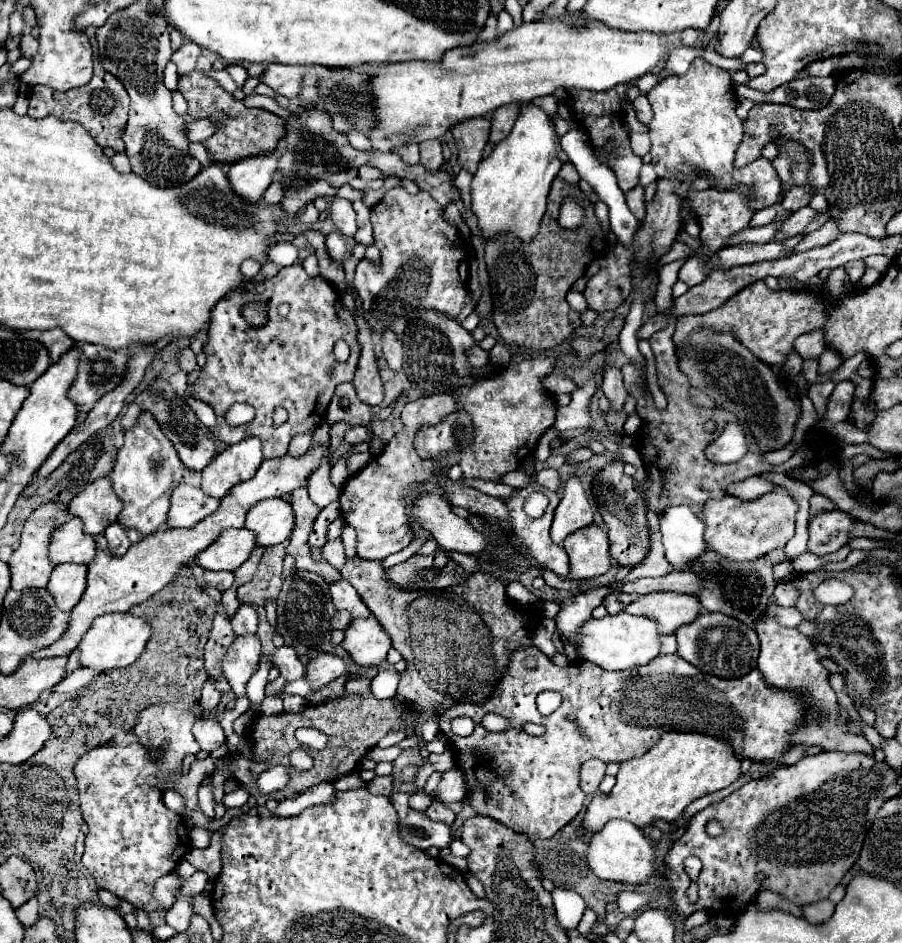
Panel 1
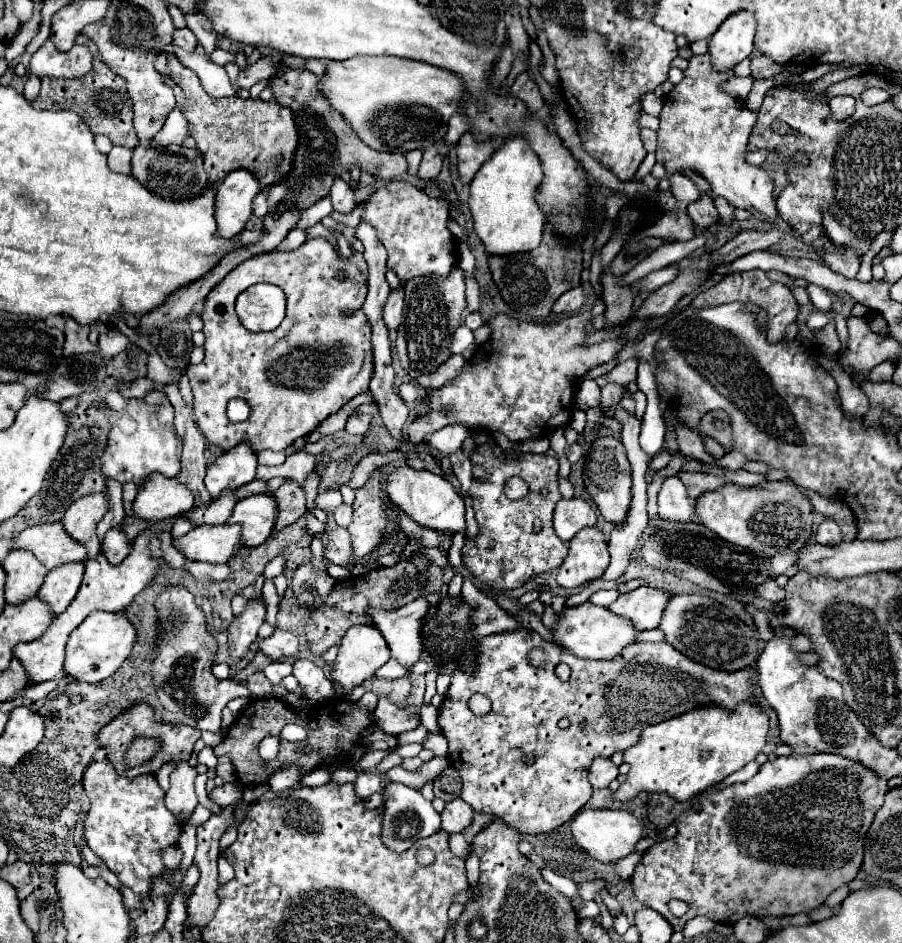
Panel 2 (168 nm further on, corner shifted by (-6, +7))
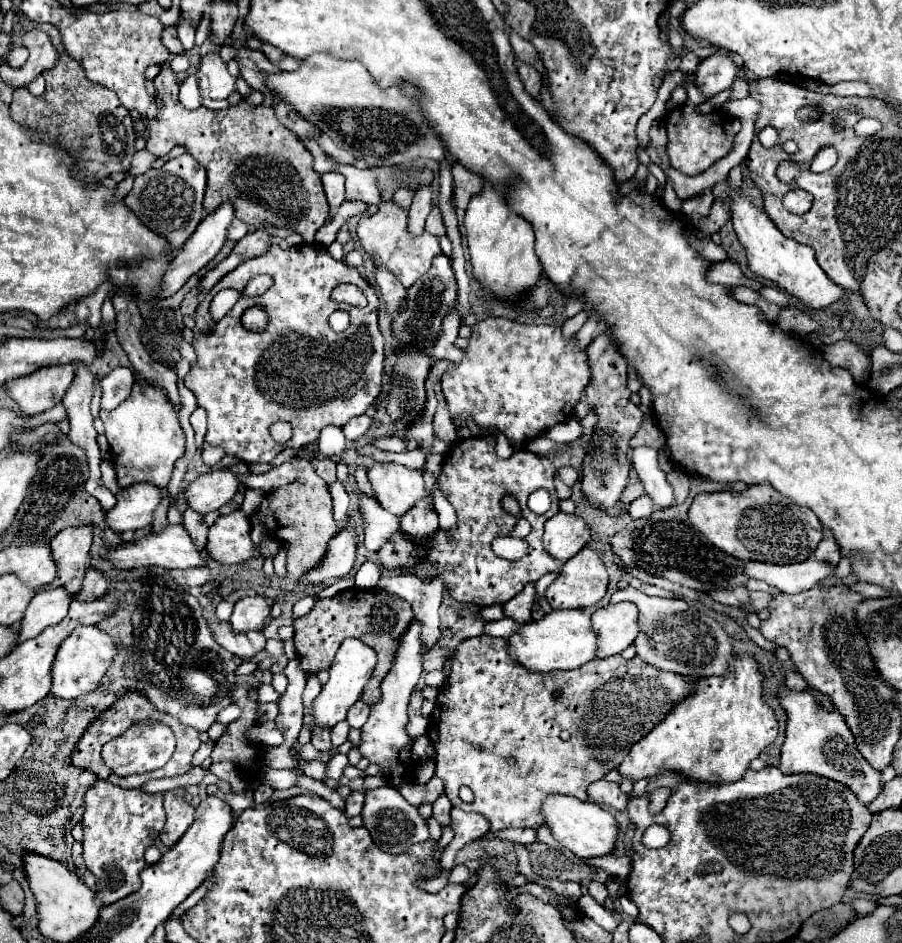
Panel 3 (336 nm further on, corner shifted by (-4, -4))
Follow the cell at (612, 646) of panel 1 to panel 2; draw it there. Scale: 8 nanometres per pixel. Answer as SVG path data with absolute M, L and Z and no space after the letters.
M591 602L579 604L575 608L565 608L563 616L551 632L555 636L555 644L561 644L579 658L591 660L613 660L613 656L619 656L619 652L623 652L627 644L637 642L639 636L635 624L627 622L625 616L615 616L613 612L609 612L609 608L595 606Z

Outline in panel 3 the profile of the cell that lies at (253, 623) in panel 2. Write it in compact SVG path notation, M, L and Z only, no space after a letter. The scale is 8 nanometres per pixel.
M261 595L253 597L243 597L235 603L233 613L231 613L231 625L235 631L245 633L245 631L259 631L269 617L269 605L267 599Z

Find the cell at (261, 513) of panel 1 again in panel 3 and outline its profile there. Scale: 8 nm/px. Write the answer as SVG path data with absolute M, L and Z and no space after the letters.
M241 509L221 515L215 525L209 527L205 551L209 551L209 557L219 563L245 563L255 553L255 545L249 539L249 529L249 517Z

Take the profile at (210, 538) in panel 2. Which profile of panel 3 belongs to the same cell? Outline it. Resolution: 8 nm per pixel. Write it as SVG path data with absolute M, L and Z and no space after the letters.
M167 525L161 533L149 533L143 539L135 539L129 543L121 543L115 549L109 549L109 553L101 555L103 559L111 561L115 569L131 571L139 567L163 567L163 569L189 569L189 567L203 567L207 565L209 555L205 551L197 551L189 533L183 525Z

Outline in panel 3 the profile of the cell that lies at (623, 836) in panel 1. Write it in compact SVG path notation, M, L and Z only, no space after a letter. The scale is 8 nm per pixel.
M547 795L545 803L541 805L541 813L553 839L559 841L563 847L567 847L571 853L575 853L579 859L607 855L615 849L617 821L613 813L601 807L599 803L579 801L577 797L569 795Z

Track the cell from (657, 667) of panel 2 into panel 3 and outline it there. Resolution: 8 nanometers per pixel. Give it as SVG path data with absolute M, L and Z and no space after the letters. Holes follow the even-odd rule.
M479 635L479 637L471 637L459 643L459 647L455 649L455 655L451 659L451 673L445 681L445 685L439 689L439 695L435 699L435 709L431 715L431 723L427 729L427 735L437 751L437 769L435 775L445 783L445 793L449 795L453 807L459 807L463 811L473 811L479 813L483 817L489 819L491 823L491 831L499 831L499 829L507 829L507 827L531 827L535 829L537 825L543 825L543 817L541 817L541 801L549 795L549 793L561 793L561 795L571 795L577 797L581 801L587 801L587 787L599 779L603 779L609 771L617 769L619 763L623 761L623 757L629 753L631 745L637 743L641 737L645 737L671 709L675 703L679 703L681 699L685 699L689 693L693 691L693 683L689 683L687 677L681 677L677 673L665 673L665 671L657 671L655 667L643 663L639 657L633 657L629 661L625 661L619 655L607 657L607 659L595 659L585 663L585 667L573 669L573 671L551 671L551 673L531 673L525 667L521 667L519 663L515 663L509 653L507 653L507 643L505 639L493 639L487 635ZM561 731L569 731L571 739L563 741L559 737ZM461 785L469 785L475 793L475 801L473 803L463 803L459 799L459 787Z

